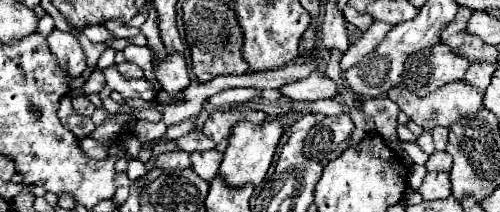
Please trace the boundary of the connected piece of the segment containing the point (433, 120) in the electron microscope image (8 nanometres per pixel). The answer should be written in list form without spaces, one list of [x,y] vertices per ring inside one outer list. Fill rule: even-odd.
[[[458,80],[458,82],[452,82],[452,84],[446,84],[438,90],[434,90],[432,94],[420,98],[408,90],[404,90],[402,84],[394,86],[392,90],[388,90],[388,98],[394,100],[400,110],[412,120],[416,122],[418,126],[422,126],[424,130],[432,130],[434,126],[452,126],[454,122],[458,122],[460,118],[466,118],[466,116],[472,116],[476,114],[476,110],[482,108],[482,92],[478,90],[472,90],[470,84],[466,84],[464,80]]]

